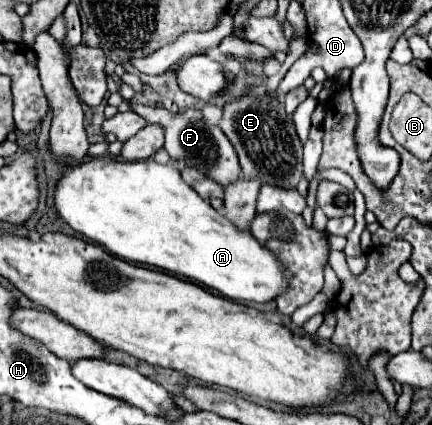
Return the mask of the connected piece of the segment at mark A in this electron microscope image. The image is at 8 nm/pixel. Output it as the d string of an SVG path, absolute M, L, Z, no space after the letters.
M98 156L80 162L78 166L66 164L54 186L54 206L58 216L68 226L98 242L110 254L128 262L148 264L170 274L190 278L212 290L218 290L230 300L268 302L286 290L282 264L270 254L270 250L260 246L252 234L240 232L232 222L216 212L210 202L200 198L182 180L174 166L158 164L152 158L140 162L122 162L112 156Z

